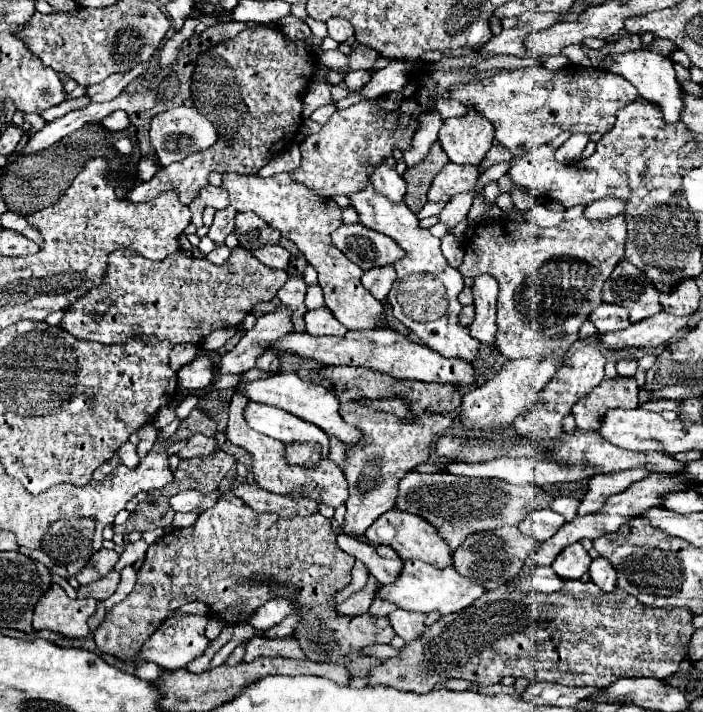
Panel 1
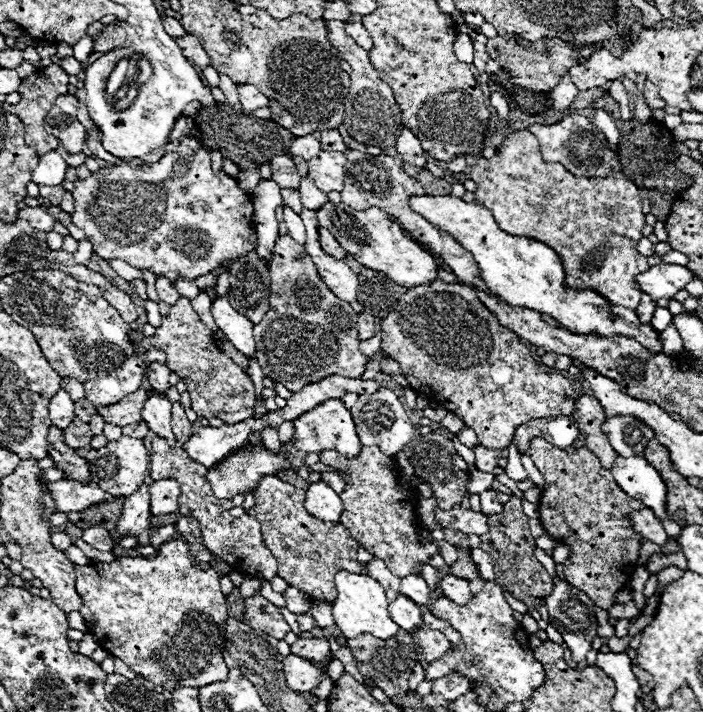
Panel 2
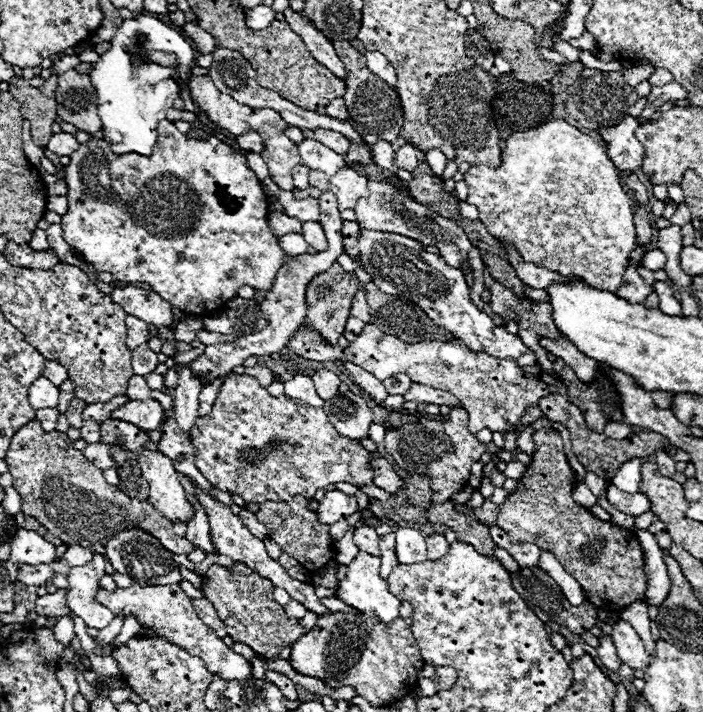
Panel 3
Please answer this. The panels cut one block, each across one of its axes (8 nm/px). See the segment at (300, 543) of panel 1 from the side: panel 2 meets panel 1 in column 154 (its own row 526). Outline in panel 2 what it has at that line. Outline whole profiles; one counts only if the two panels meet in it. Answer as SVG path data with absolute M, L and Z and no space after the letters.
M534 438L530 440L528 456L546 482L538 500L540 522L548 536L572 550L562 564L566 578L586 592L596 606L608 610L614 606L614 594L630 584L638 566L640 536L630 530L628 514L644 504L626 496L614 484L612 472L602 468L600 460L588 448L564 452L542 438Z

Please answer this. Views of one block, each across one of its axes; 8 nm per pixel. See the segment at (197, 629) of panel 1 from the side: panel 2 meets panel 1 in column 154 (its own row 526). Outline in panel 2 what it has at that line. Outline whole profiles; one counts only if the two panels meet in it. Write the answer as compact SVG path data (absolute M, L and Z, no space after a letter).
M650 508L634 510L630 514L630 518L632 518L634 532L640 534L642 538L646 538L650 542L656 542L658 546L662 546L662 544L668 542L668 534L664 532L664 526L662 526L660 518L656 518L654 510L650 510Z

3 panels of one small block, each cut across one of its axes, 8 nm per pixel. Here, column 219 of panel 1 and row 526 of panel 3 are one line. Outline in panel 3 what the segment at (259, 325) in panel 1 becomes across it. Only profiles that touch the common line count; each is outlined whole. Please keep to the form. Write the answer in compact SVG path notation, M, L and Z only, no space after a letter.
M360 526L358 530L354 530L354 542L362 552L370 552L374 556L380 556L380 548L378 548L378 534L374 532L372 526Z

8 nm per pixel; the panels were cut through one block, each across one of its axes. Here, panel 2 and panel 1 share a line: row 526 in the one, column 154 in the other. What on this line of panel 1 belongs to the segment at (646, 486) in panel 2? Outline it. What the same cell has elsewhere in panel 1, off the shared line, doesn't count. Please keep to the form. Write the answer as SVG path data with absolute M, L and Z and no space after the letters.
M142 662L142 664L136 666L136 670L138 670L136 676L142 678L142 680L156 680L164 672L160 666L156 666L152 662Z

